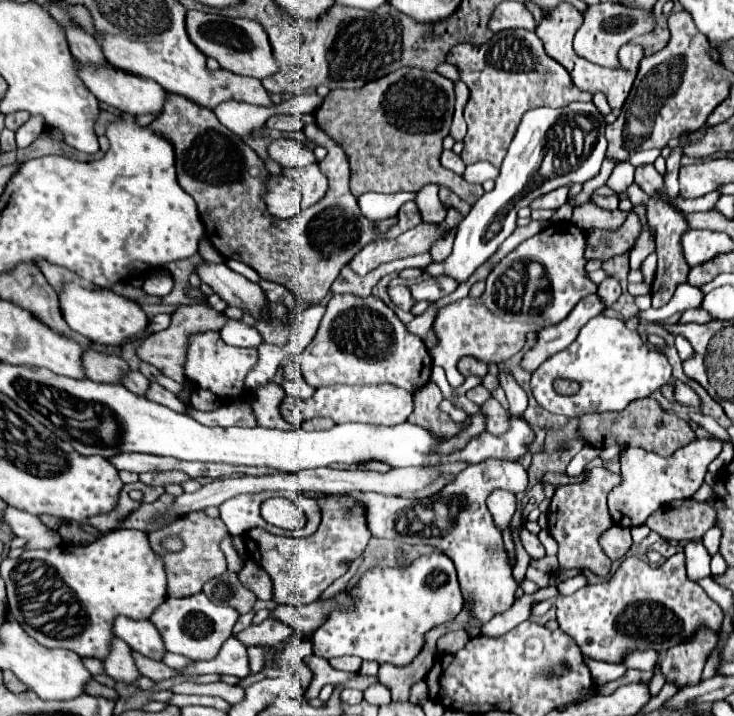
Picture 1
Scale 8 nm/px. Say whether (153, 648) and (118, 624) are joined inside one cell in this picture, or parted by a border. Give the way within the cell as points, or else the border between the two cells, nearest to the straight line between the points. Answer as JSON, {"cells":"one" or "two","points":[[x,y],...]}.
{"cells":"one","points":[[150,637]]}

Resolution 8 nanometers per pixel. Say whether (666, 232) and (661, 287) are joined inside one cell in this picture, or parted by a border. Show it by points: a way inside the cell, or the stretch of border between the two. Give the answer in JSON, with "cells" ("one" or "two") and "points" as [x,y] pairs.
{"cells":"one","points":[[674,266]]}

